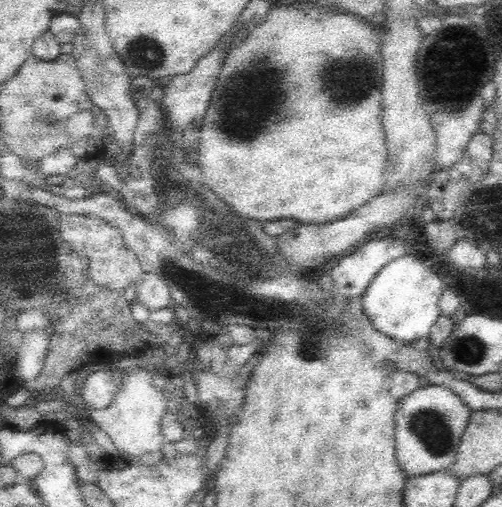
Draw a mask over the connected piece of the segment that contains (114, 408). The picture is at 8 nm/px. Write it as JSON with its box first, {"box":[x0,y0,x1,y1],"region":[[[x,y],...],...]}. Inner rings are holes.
{"box":[89,368,172,460],"region":[[[131,368],[123,378],[119,378],[119,388],[107,408],[90,410],[91,420],[89,428],[100,428],[111,438],[116,448],[127,452],[129,456],[142,456],[149,460],[157,457],[157,450],[161,450],[166,442],[163,439],[161,423],[163,415],[172,408],[171,392],[164,386],[154,384],[154,375],[144,368]]]}

